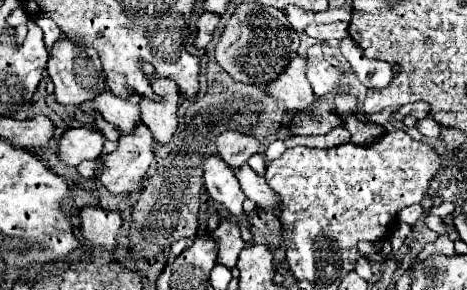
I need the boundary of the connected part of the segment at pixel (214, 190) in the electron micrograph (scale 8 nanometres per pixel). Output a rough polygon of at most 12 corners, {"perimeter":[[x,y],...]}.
{"perimeter":[[209,156],[203,182],[209,196],[237,218],[245,243],[252,236],[243,211],[245,194],[233,170]]}

